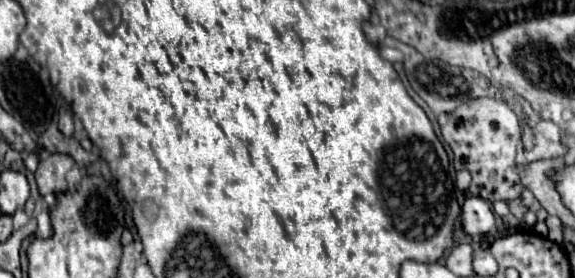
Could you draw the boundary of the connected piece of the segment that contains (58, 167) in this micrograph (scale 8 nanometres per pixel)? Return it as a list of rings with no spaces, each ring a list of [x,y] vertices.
[[[43,153],[35,179],[43,197],[53,197],[67,191],[67,171],[75,167],[75,159],[67,153]]]

